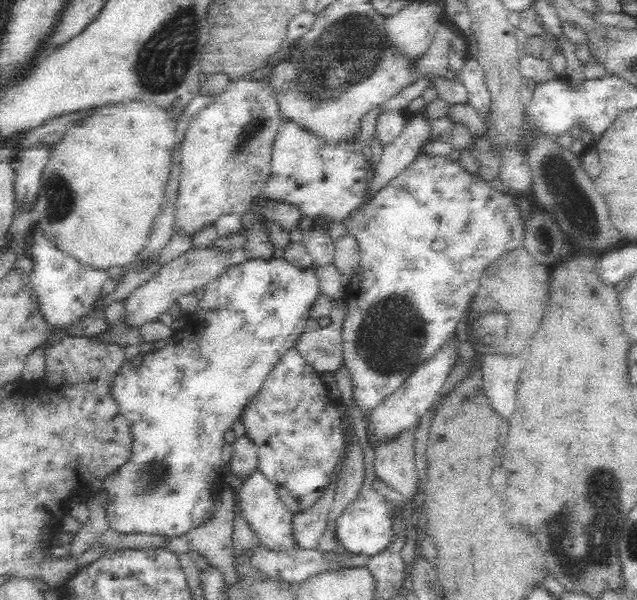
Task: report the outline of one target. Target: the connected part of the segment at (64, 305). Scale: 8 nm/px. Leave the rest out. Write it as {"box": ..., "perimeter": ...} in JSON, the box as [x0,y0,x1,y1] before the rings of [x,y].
{"box":[30,227,108,350],"perimeter":[[[38,227],[33,230],[33,244],[30,251],[33,262],[30,281],[34,299],[40,312],[39,316],[45,319],[47,327],[47,336],[41,344],[41,348],[45,350],[66,339],[69,336],[69,328],[98,306],[98,302],[103,299],[103,288],[108,274],[106,269],[83,264],[59,250],[47,240],[45,233]]]}

